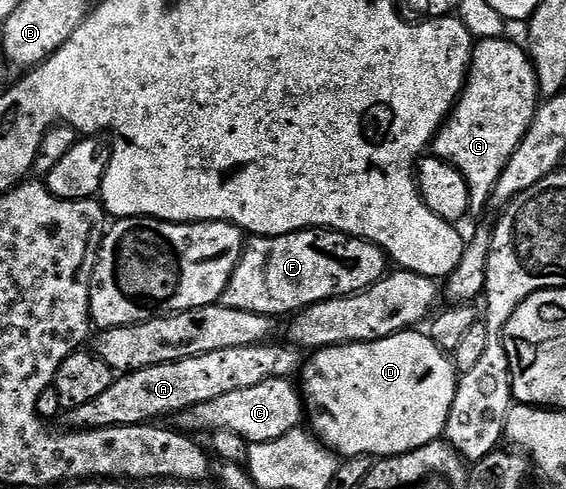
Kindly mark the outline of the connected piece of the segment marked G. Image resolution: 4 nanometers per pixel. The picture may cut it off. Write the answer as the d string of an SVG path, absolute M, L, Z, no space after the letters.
M482 39L473 46L464 91L430 148L431 154L452 163L466 177L473 212L489 206L494 185L502 177L502 169L506 169L514 149L518 149L526 129L530 129L542 99L527 50L510 39Z

